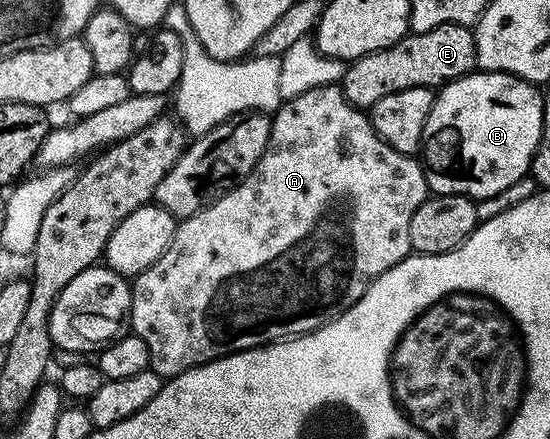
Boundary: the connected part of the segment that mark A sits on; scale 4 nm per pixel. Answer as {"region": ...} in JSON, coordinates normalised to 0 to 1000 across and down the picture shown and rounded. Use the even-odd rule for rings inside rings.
{"region":[[[593,196],[571,203],[560,203],[558,210],[545,212],[544,219],[518,228],[504,253],[496,255],[491,276],[491,319],[484,333],[484,346],[473,358],[473,367],[458,385],[458,394],[451,394],[451,403],[444,403],[424,431],[413,435],[395,453],[391,462],[380,462],[364,485],[356,485],[349,494],[329,501],[316,519],[316,538],[305,558],[305,567],[298,567],[298,576],[291,576],[291,585],[276,604],[269,604],[269,613],[262,613],[253,626],[242,629],[240,651],[236,656],[236,740],[235,752],[242,761],[253,763],[262,777],[262,786],[269,786],[273,797],[273,843],[293,854],[296,866],[316,861],[316,856],[335,850],[351,836],[367,836],[375,827],[384,827],[389,818],[404,818],[409,809],[425,809],[433,800],[456,800],[460,790],[482,790],[493,781],[509,781],[516,772],[538,772],[544,763],[558,763],[562,754],[582,749],[589,738],[602,736],[613,718],[625,715],[644,688],[658,674],[673,654],[673,642],[687,626],[695,626],[705,613],[713,613],[727,595],[735,595],[738,583],[747,579],[745,542],[742,540],[742,513],[749,513],[749,485],[756,485],[756,476],[764,476],[764,467],[778,449],[778,428],[775,424],[775,392],[769,374],[762,369],[755,355],[736,353],[735,349],[720,349],[713,339],[713,330],[705,330],[684,303],[684,294],[673,282],[673,264],[656,244],[642,244],[629,228],[629,214],[622,210],[620,196]]]}

